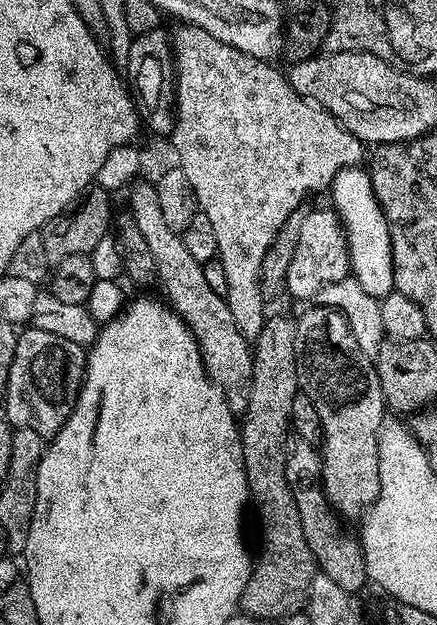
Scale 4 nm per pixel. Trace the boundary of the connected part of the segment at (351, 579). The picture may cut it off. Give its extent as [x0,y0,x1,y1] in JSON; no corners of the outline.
[295,488,367,595]

